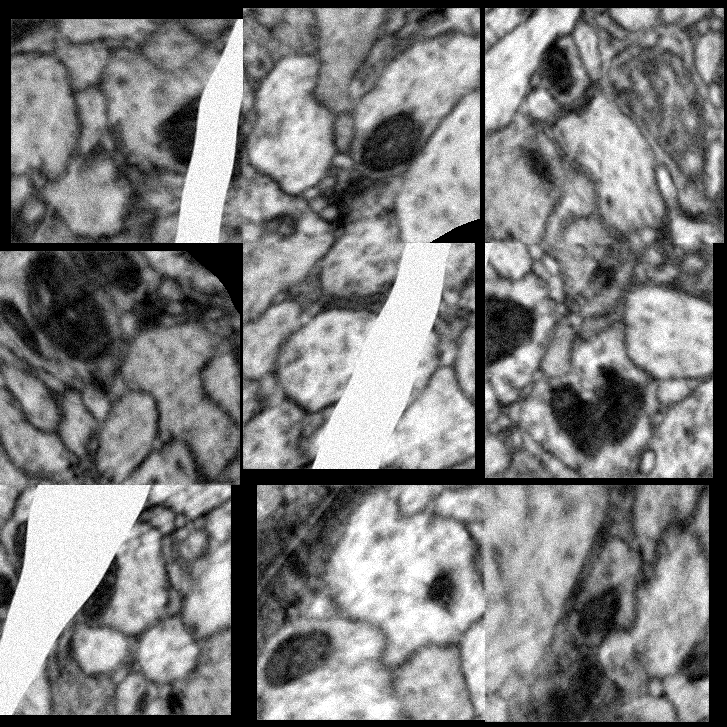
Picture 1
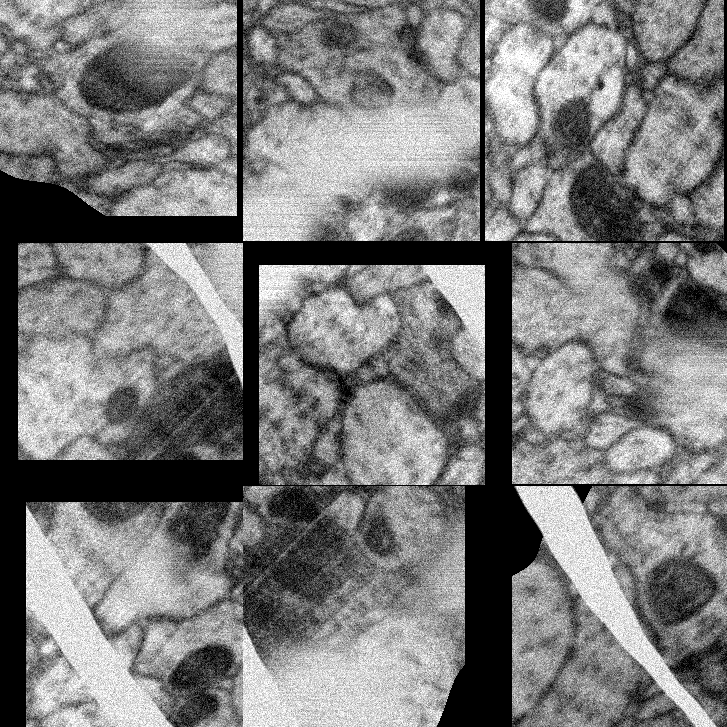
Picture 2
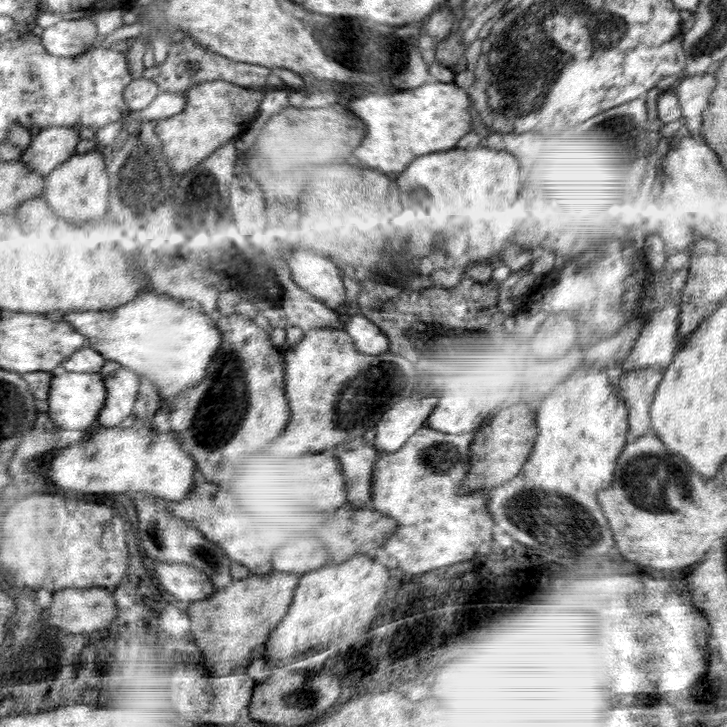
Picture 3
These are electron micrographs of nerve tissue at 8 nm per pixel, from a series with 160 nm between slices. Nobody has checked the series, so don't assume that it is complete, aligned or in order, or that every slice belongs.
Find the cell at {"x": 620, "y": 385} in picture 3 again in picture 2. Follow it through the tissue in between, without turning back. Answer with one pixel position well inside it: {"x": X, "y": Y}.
{"x": 212, "y": 148}

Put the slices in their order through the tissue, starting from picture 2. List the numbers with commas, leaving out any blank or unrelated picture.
2, 1, 3

